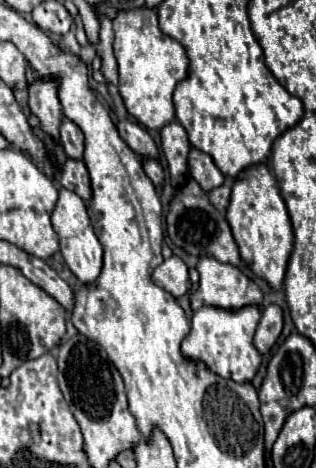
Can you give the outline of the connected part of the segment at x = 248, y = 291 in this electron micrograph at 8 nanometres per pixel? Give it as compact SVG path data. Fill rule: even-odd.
M201 257L197 263L199 289L191 295L191 309L197 311L205 305L223 309L241 309L243 305L259 305L263 299L261 289L243 271L213 257Z

